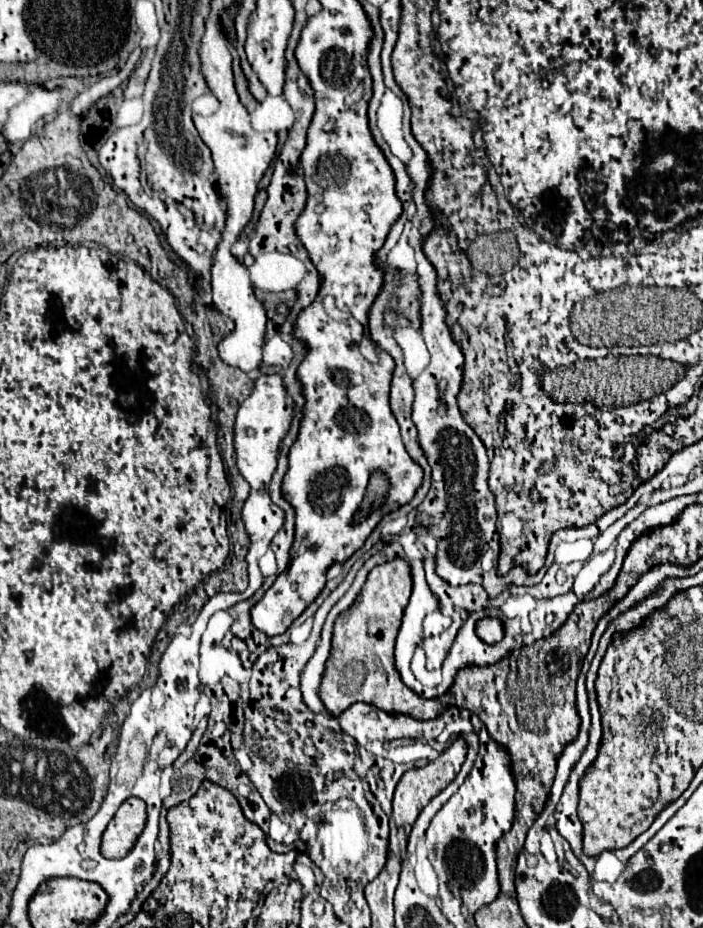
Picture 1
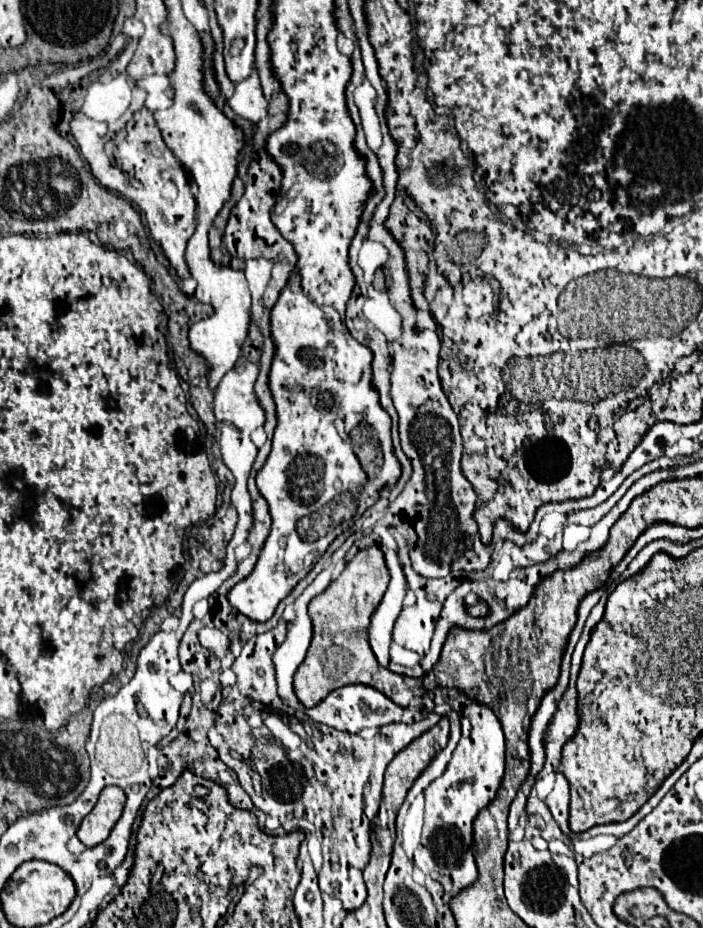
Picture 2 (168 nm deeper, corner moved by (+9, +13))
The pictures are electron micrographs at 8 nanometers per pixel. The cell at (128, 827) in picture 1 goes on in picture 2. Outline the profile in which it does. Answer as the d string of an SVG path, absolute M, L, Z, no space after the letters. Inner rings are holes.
M106 786L100 792L100 798L92 812L84 816L80 822L80 828L76 830L78 840L86 846L92 848L108 838L108 832L112 830L112 824L120 818L120 812L124 808L124 792L116 786Z

